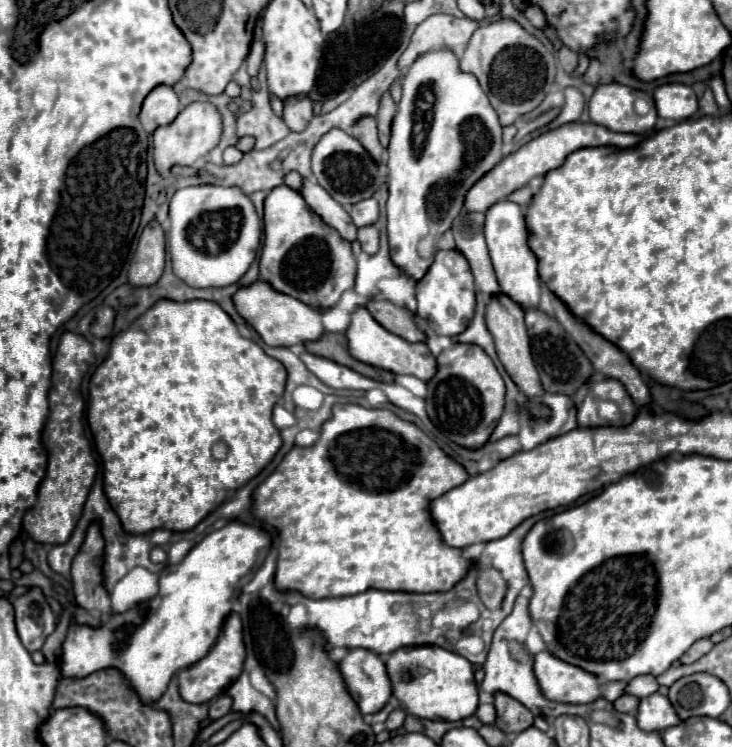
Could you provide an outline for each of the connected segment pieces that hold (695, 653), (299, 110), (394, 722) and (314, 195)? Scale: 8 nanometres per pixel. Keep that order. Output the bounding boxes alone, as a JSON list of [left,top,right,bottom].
[[680,639,714,663],[284,97,314,131],[386,709,406,731],[300,179,356,241]]

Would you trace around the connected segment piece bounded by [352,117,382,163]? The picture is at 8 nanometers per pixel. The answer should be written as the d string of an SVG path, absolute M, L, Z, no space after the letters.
M368 117L368 121L360 121L356 129L352 129L352 137L356 137L362 147L370 153L374 163L380 163L382 159L382 145L378 141L378 129L376 129L376 119Z

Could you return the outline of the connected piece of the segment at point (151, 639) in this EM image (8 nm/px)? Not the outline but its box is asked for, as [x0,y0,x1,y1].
[62,521,272,705]

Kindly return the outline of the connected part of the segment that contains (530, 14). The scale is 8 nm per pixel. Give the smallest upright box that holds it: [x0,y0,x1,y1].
[524,5,546,29]

